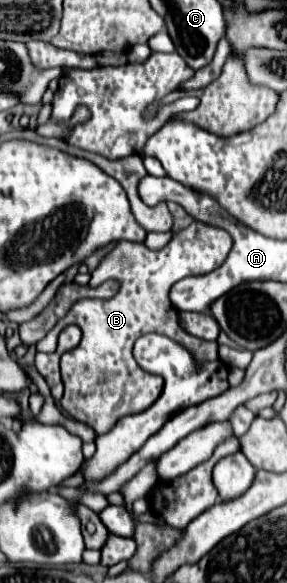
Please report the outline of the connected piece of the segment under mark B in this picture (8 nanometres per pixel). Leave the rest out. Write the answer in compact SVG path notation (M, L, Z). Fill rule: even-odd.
M193 221L187 229L177 231L173 239L161 249L151 251L143 243L119 241L115 249L99 263L91 273L91 287L115 279L121 287L111 299L81 299L73 309L57 321L45 339L37 343L37 351L53 353L57 349L57 337L67 325L77 325L83 331L81 343L65 351L61 357L61 377L65 395L61 407L77 421L95 429L97 435L107 433L121 417L141 413L151 407L163 389L163 377L145 373L133 359L133 343L139 335L159 333L165 335L187 351L197 351L197 361L215 361L217 343L197 339L185 333L179 325L177 309L169 301L169 289L191 275L205 275L217 269L229 255L233 239L227 231Z

